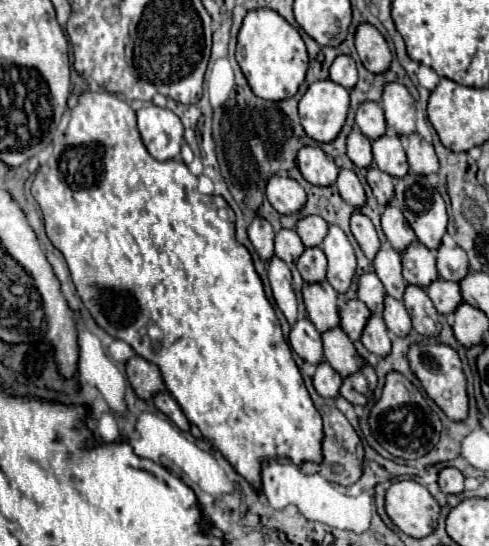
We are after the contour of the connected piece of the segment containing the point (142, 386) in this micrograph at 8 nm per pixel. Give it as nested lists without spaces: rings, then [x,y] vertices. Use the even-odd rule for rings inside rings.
[[[133,356],[133,358],[125,364],[125,370],[127,370],[129,384],[133,386],[133,390],[135,390],[135,394],[137,394],[139,398],[151,400],[153,392],[163,390],[161,374],[157,372],[157,366],[155,366],[155,364],[149,364],[145,358]]]

